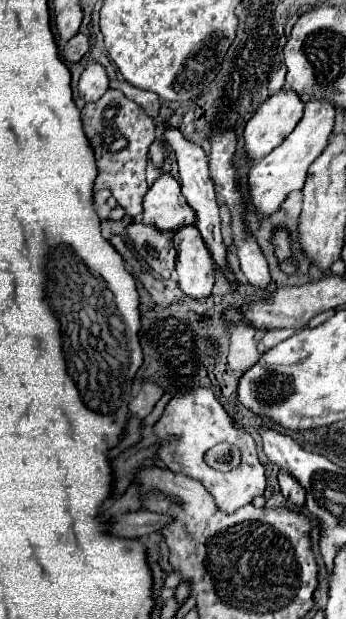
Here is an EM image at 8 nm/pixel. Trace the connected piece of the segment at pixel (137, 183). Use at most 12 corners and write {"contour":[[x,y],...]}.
{"contour":[[117,89],[81,111],[95,189],[143,213],[155,121]]}

